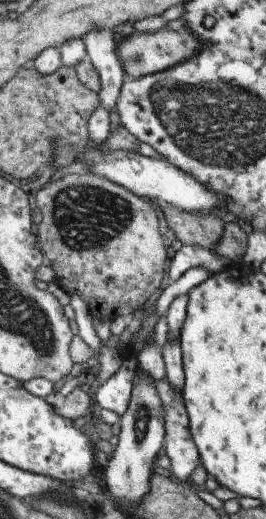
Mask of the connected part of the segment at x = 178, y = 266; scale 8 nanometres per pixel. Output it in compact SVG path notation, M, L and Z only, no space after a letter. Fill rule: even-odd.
M182 245L170 260L168 280L172 284L182 273L193 266L204 266L212 273L220 273L218 256L198 245Z

